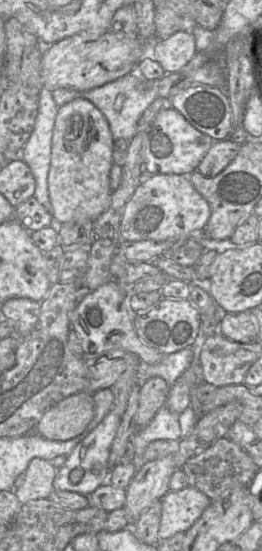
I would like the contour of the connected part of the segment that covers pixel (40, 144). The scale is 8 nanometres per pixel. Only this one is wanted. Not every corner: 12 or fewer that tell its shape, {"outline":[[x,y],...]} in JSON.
{"outline":[[41,88],[34,130],[19,157],[35,178],[34,197],[50,213],[53,130],[59,107]]}

